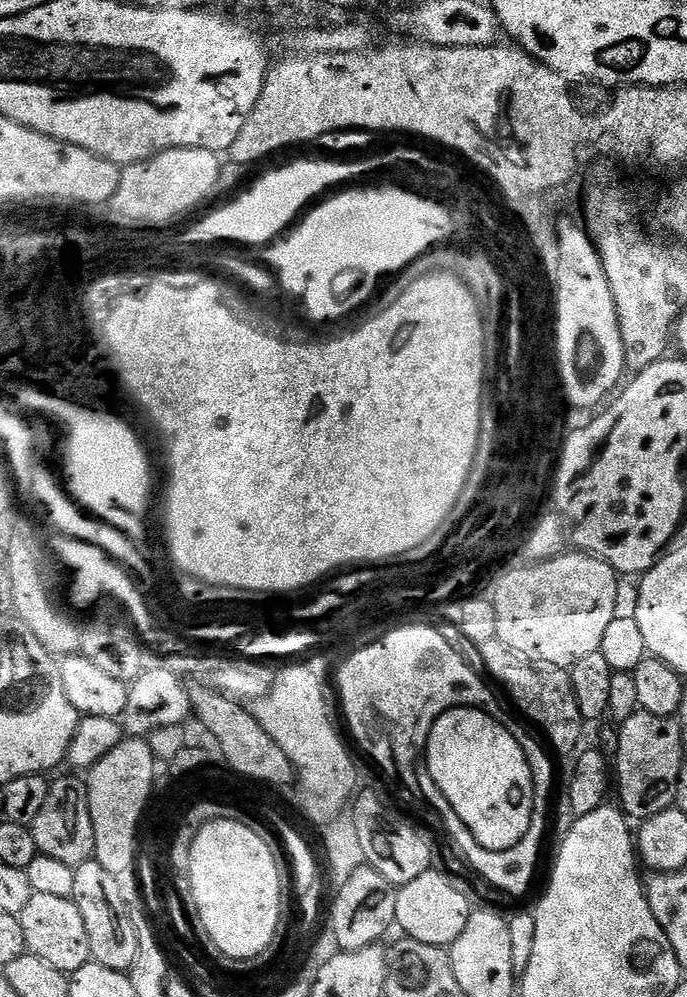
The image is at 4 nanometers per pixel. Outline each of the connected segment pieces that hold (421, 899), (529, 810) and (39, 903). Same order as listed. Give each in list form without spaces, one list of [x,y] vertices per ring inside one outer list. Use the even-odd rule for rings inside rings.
[[[436,871],[418,874],[414,882],[399,885],[396,893],[395,927],[401,928],[407,939],[448,948],[456,941],[458,934],[466,930],[466,922],[473,914],[474,905],[468,901],[467,894],[446,873]]]
[[[451,708],[434,722],[428,735],[426,751],[426,771],[430,778],[434,778],[434,782],[438,782],[438,790],[446,794],[450,806],[458,810],[458,818],[466,822],[470,834],[474,834],[483,851],[505,852],[526,838],[534,814],[536,787],[530,762],[510,730],[506,730],[493,716],[478,708]]]
[[[33,892],[30,902],[26,902],[26,910],[22,910],[19,917],[25,949],[31,955],[46,958],[46,962],[50,962],[54,970],[71,974],[92,960],[86,921],[82,919],[82,913],[71,899]]]

